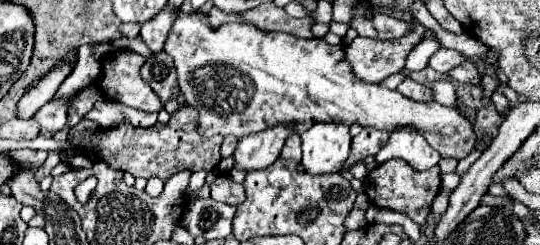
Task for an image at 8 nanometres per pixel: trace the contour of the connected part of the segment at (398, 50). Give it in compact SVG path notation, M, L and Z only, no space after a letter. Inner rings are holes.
M412 17L410 31L400 39L372 39L356 37L350 47L346 47L348 61L356 73L356 77L368 83L380 83L388 75L404 69L406 57L424 39L426 27Z

